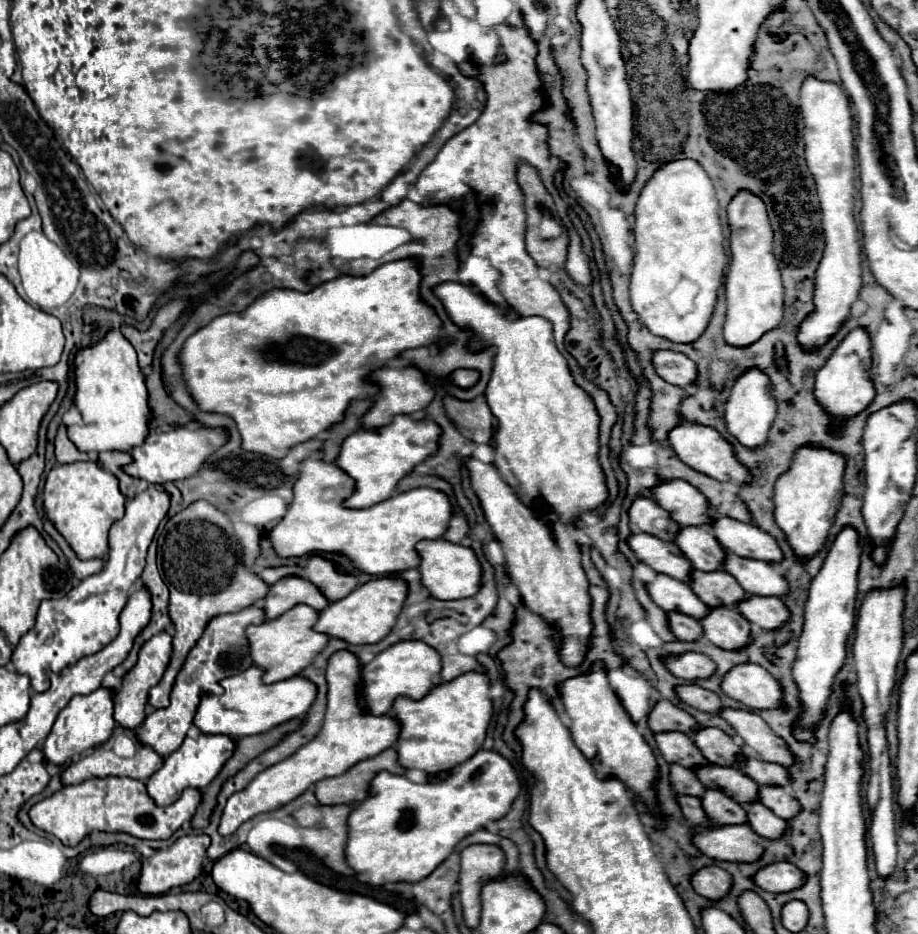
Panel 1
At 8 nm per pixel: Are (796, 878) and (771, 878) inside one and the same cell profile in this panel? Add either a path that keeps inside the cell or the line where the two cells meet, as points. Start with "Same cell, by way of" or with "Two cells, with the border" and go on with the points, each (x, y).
Same cell, by way of (783, 881)

